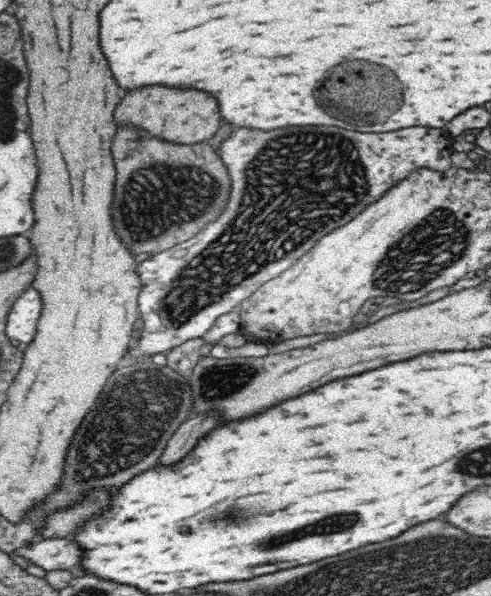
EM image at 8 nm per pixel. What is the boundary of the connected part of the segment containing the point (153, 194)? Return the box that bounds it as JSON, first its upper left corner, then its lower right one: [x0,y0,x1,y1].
[112,126,230,253]

